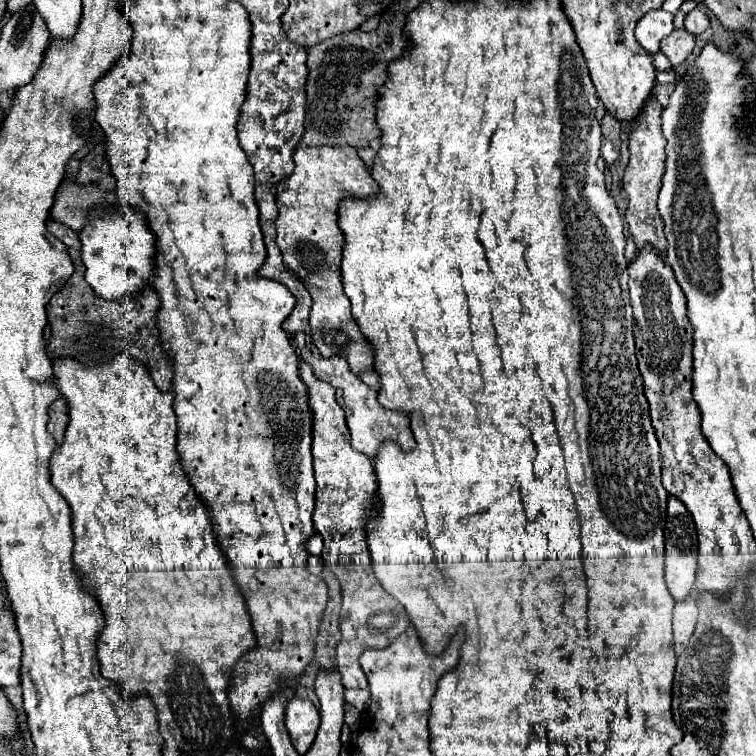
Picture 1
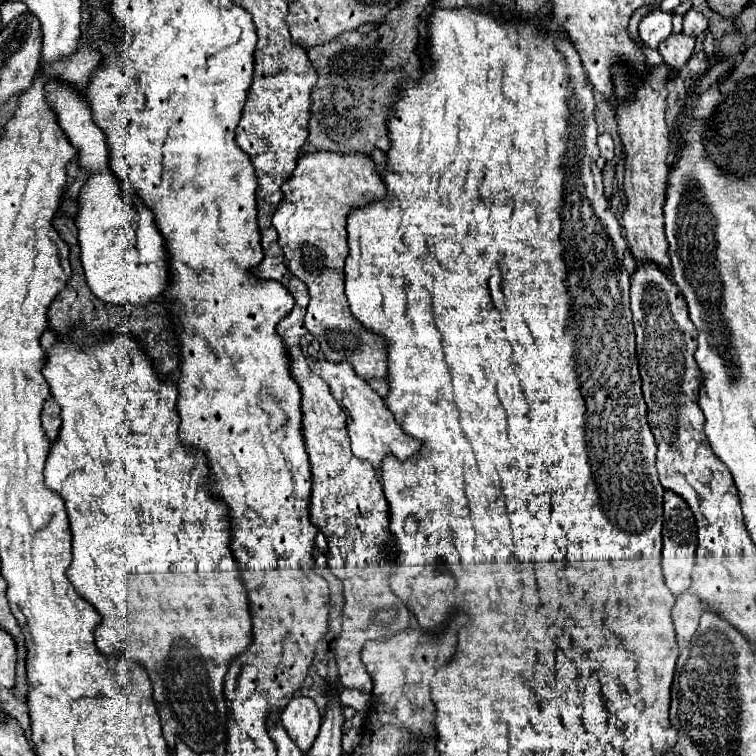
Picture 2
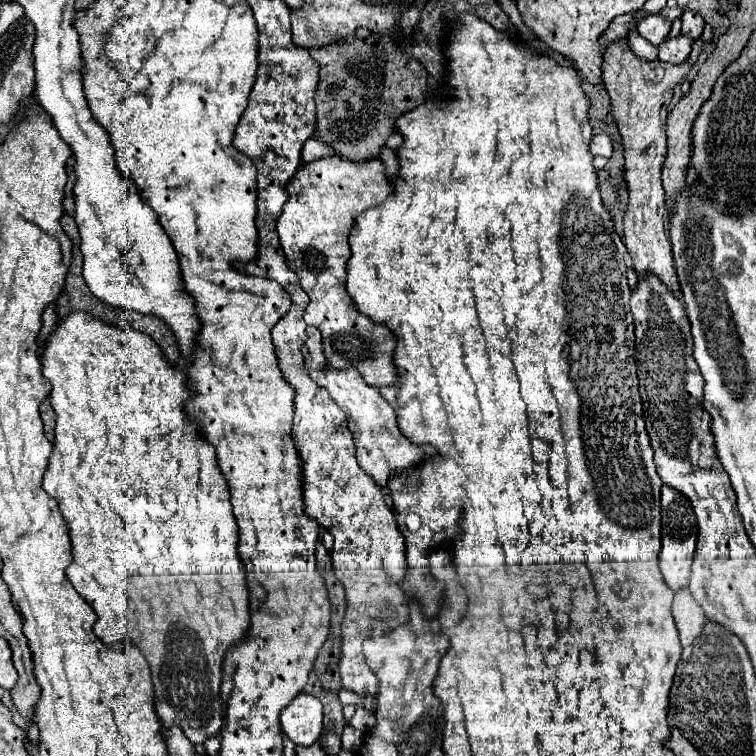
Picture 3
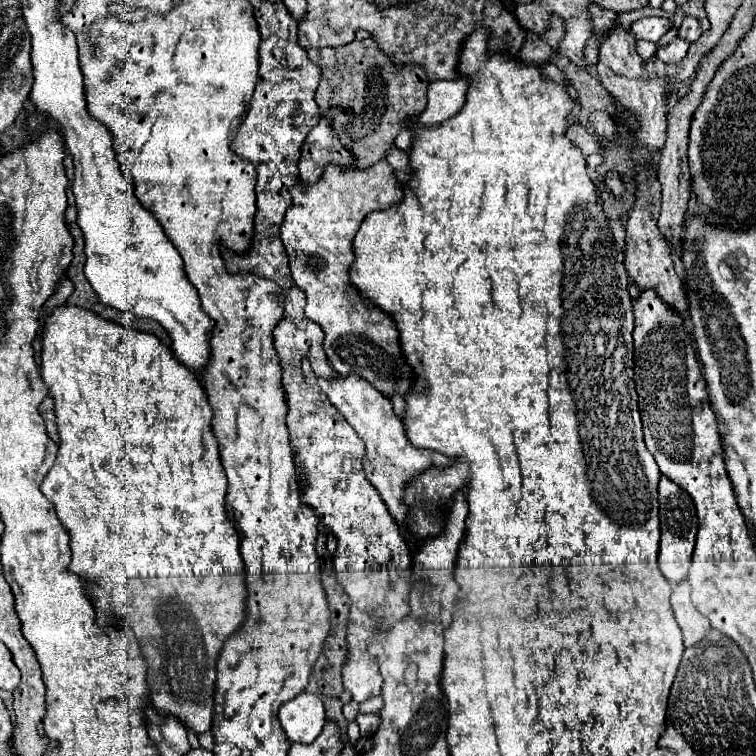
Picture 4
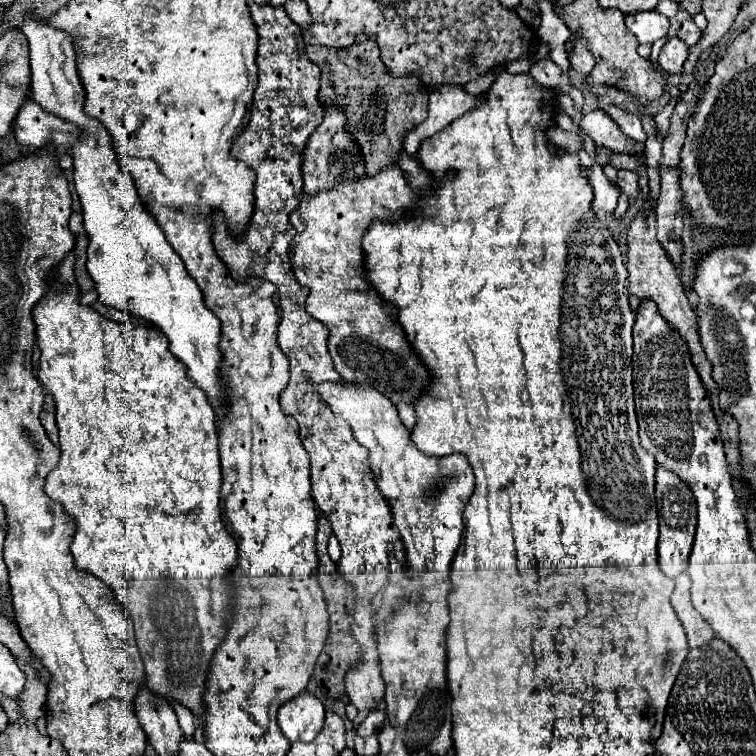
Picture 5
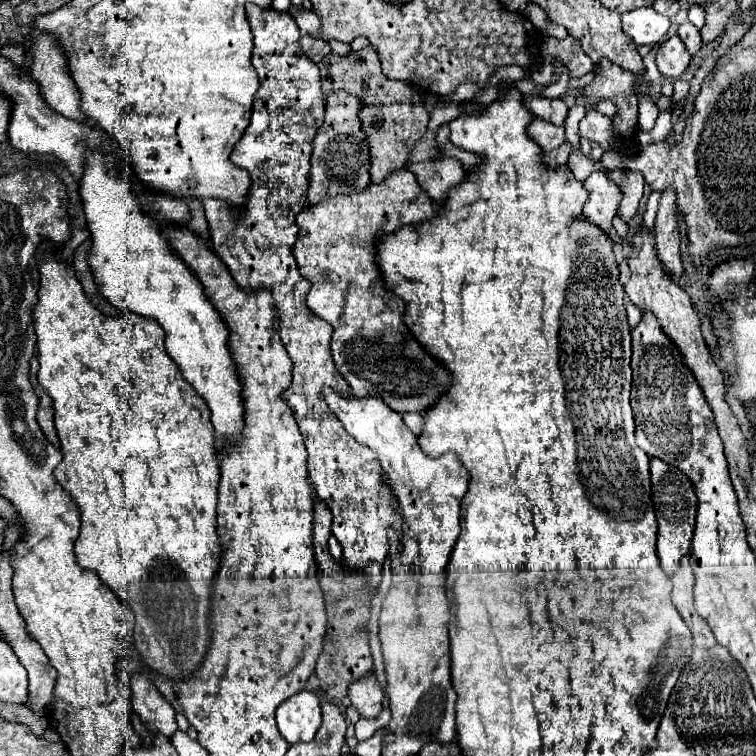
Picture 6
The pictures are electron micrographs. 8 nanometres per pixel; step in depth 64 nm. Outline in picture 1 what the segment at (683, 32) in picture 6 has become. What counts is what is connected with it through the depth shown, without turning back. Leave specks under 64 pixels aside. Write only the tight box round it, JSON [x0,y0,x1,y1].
[684,8,710,34]

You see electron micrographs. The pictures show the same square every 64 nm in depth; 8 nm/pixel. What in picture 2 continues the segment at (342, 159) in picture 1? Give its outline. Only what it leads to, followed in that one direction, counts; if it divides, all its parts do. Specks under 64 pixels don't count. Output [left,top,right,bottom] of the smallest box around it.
[272,150,386,380]

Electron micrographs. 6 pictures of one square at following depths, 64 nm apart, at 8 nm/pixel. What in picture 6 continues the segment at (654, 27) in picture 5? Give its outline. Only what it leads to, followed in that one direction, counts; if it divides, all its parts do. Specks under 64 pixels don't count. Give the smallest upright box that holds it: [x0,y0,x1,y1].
[622,8,670,44]

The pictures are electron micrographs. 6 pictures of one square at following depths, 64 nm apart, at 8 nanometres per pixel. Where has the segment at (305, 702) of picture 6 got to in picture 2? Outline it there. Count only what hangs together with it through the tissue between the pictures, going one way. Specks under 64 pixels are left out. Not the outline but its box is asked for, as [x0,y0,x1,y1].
[280,696,322,752]

